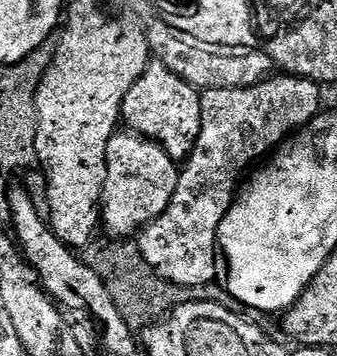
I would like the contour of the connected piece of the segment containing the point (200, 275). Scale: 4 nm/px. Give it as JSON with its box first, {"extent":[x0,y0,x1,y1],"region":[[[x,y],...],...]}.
{"extent":[137,75,321,289],"region":[[[272,75],[251,89],[202,90],[201,123],[203,126],[199,132],[195,149],[180,168],[177,191],[169,203],[169,207],[165,207],[163,214],[150,221],[137,237],[140,253],[144,257],[145,263],[152,268],[161,282],[168,286],[169,284],[184,285],[187,289],[195,289],[198,285],[209,284],[218,273],[221,273],[219,228],[237,196],[237,190],[241,185],[239,176],[243,172],[246,174],[252,168],[250,165],[254,157],[264,156],[263,158],[266,158],[288,137],[319,116],[321,112],[319,92],[321,89],[316,82],[290,75]]]}

